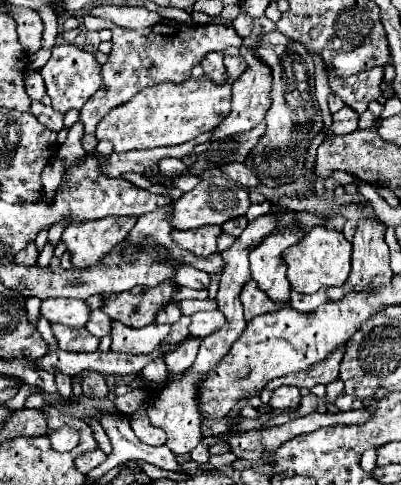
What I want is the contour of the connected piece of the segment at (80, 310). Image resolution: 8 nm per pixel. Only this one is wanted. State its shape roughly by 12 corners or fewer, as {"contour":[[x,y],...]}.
{"contour":[[44,300],[40,316],[50,324],[84,326],[84,300]]}

